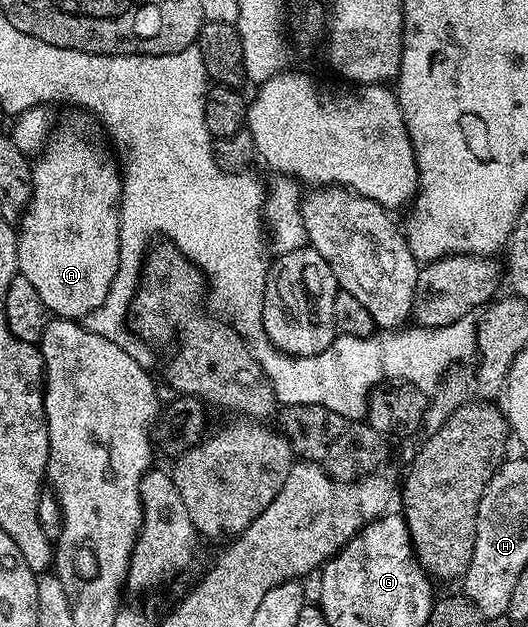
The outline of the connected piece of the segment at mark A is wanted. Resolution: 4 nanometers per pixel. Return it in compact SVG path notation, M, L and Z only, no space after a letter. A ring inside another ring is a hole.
M65 127L48 138L46 147L31 168L33 193L27 212L17 224L19 244L19 274L33 284L41 301L52 316L82 320L105 297L111 288L119 264L119 202L123 196L123 180L118 166L99 156L99 151L87 139Z

